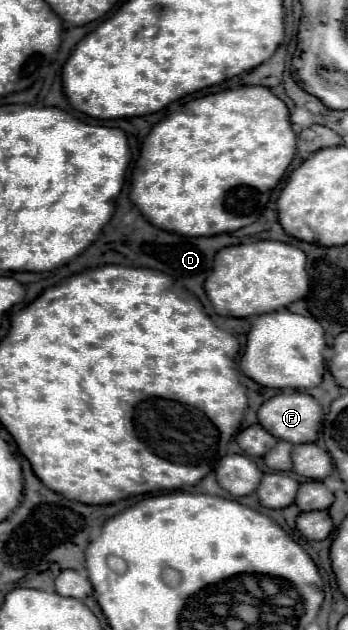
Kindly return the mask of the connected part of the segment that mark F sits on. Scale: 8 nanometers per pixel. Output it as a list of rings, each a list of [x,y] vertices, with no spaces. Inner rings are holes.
[[[279,393],[265,401],[257,411],[259,423],[277,439],[293,445],[313,443],[323,419],[321,405],[307,393]],[[261,413],[261,415],[259,415]]]

